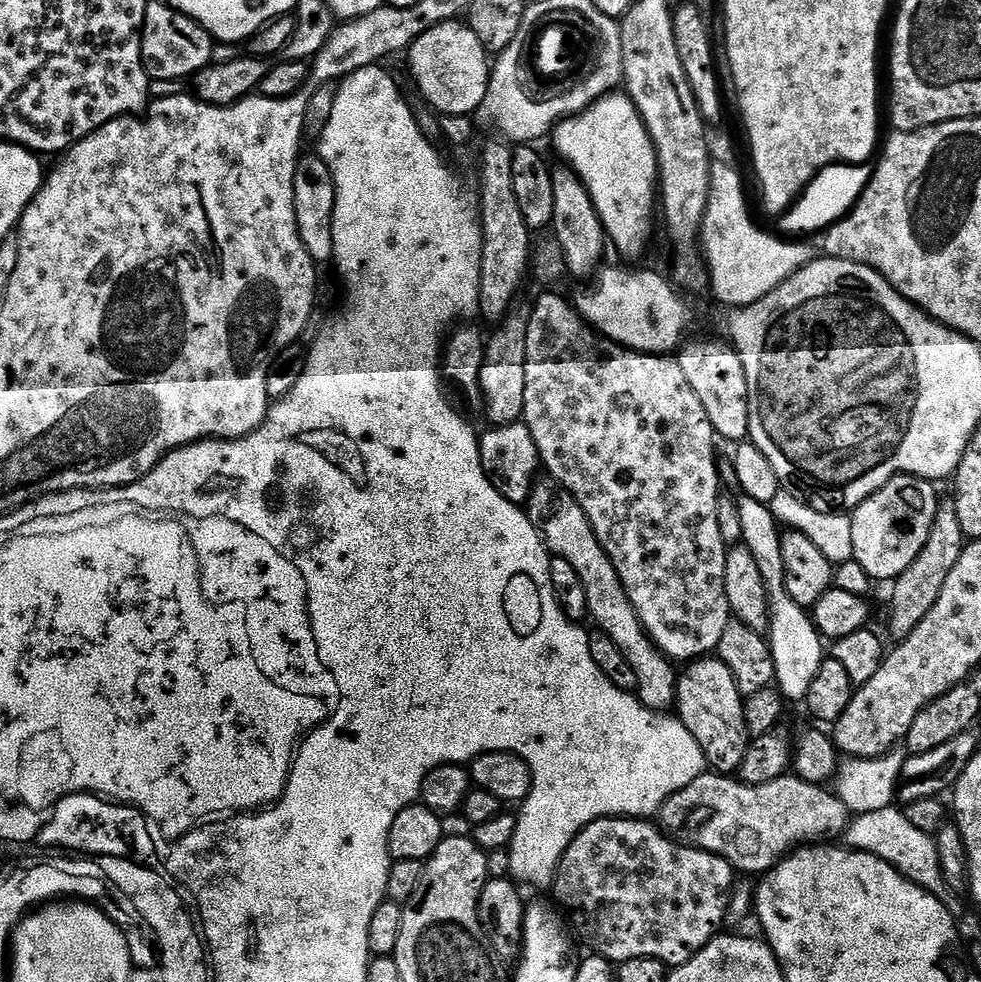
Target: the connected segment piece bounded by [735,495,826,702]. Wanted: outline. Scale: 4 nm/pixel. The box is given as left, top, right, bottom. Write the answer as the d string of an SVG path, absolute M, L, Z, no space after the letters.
M741 495L739 499L735 501L735 505L738 522L742 522L742 544L750 550L750 554L754 554L754 562L758 562L762 582L770 594L768 598L770 627L766 639L772 646L776 671L774 684L785 701L803 701L810 690L810 682L814 682L814 674L818 674L818 666L826 658L826 644L820 631L816 629L815 620L787 593L785 563L782 560L780 542L782 528L771 507L762 502L754 502L754 498L749 496Z

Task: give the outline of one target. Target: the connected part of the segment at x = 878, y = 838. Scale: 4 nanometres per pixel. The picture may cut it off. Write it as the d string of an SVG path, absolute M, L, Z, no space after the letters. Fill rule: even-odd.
M891 806L857 815L849 823L842 840L853 852L869 852L872 856L882 858L887 864L899 870L905 880L925 888L931 896L937 896L942 901L949 899L950 889L942 874L936 837L916 829L899 807Z

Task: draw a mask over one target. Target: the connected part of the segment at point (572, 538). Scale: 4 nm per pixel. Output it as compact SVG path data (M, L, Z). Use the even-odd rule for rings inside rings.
M551 478L541 479L528 496L526 511L528 519L540 529L544 537L544 547L553 557L565 559L581 579L585 587L587 615L596 623L595 627L604 632L622 650L626 662L634 666L634 674L638 674L636 692L638 698L647 708L653 710L668 710L676 702L676 682L678 672L675 672L673 661L661 654L654 642L646 634L630 598L626 598L626 590L618 578L618 570L614 570L614 562L602 550L582 506L566 489L559 487Z

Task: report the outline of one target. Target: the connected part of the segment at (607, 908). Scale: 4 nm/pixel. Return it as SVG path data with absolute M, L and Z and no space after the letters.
M605 818L583 828L570 842L556 870L555 903L566 913L575 935L586 940L595 955L609 962L654 958L679 966L721 931L734 889L732 876L734 869L726 858L665 834L651 819Z

